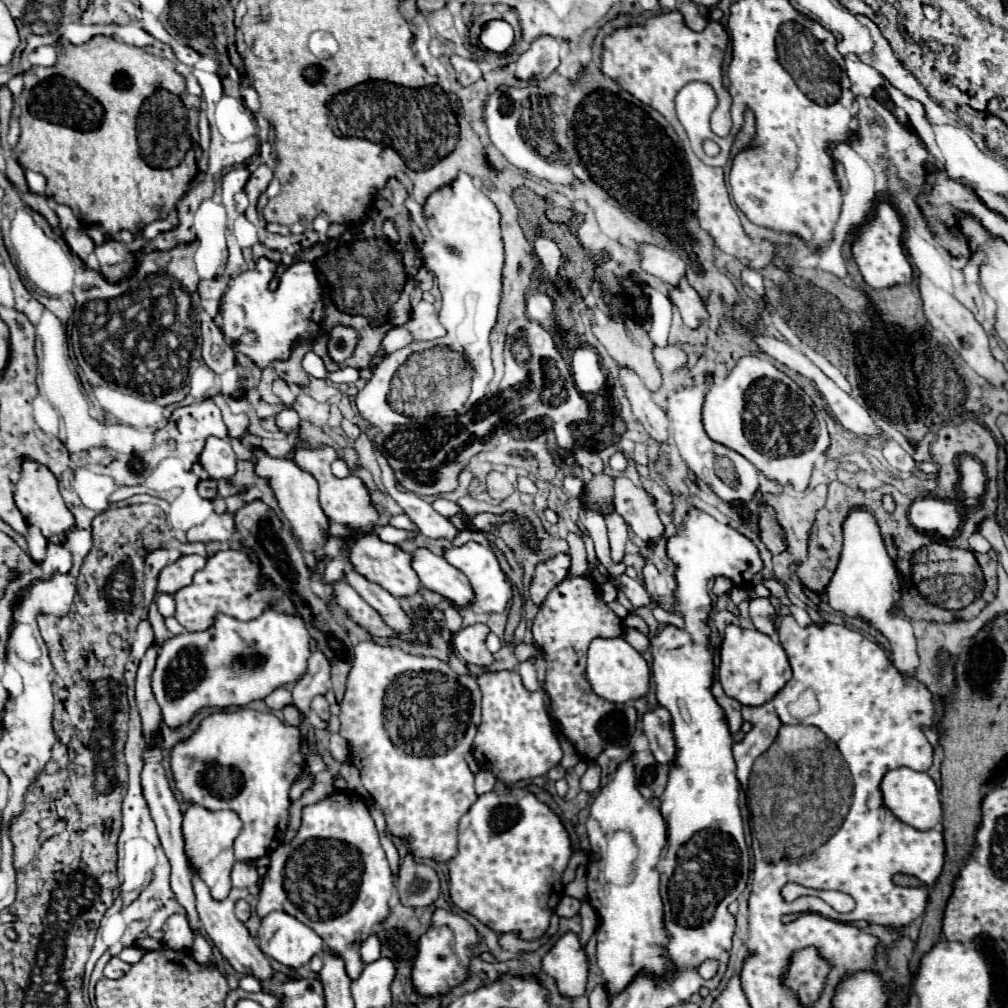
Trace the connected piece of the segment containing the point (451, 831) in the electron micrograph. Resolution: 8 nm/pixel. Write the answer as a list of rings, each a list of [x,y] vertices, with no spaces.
[[[360,641],[356,645],[356,659],[354,659],[350,675],[348,675],[346,695],[344,695],[344,699],[340,703],[340,723],[342,723],[340,725],[340,735],[350,745],[352,763],[360,769],[362,783],[368,789],[368,793],[372,795],[372,799],[384,811],[384,817],[386,817],[386,823],[388,823],[388,833],[394,835],[394,837],[404,837],[404,835],[414,837],[414,841],[408,845],[408,849],[412,851],[412,855],[416,859],[434,859],[438,863],[452,859],[452,855],[456,855],[456,847],[458,847],[458,841],[456,841],[456,837],[458,837],[458,821],[478,797],[476,791],[474,791],[474,775],[468,769],[468,763],[464,759],[466,753],[470,753],[472,739],[474,739],[476,727],[480,723],[480,687],[478,687],[476,679],[470,677],[470,675],[458,675],[446,661],[442,661],[438,657],[412,655],[412,653],[404,653],[400,647],[378,645],[374,641]]]

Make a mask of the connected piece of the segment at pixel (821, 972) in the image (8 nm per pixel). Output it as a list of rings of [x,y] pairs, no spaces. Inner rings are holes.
[[[804,947],[804,951],[792,955],[788,969],[782,975],[782,985],[796,993],[802,1007],[810,1007],[820,999],[830,971],[832,965],[816,951],[816,947]]]

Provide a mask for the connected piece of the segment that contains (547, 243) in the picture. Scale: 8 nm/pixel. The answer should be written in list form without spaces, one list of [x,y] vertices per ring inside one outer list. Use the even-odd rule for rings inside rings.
[[[538,237],[534,241],[534,251],[536,251],[536,255],[538,255],[544,271],[550,277],[554,277],[556,271],[558,271],[558,267],[562,265],[562,253],[560,253],[558,245],[552,239],[548,239],[548,237]]]

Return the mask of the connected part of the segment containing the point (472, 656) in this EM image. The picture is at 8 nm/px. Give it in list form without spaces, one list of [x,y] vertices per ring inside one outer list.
[[[484,623],[462,627],[454,637],[456,655],[468,665],[472,663],[472,665],[478,665],[478,667],[490,667],[494,657],[486,647],[488,633],[490,633],[490,629]]]

